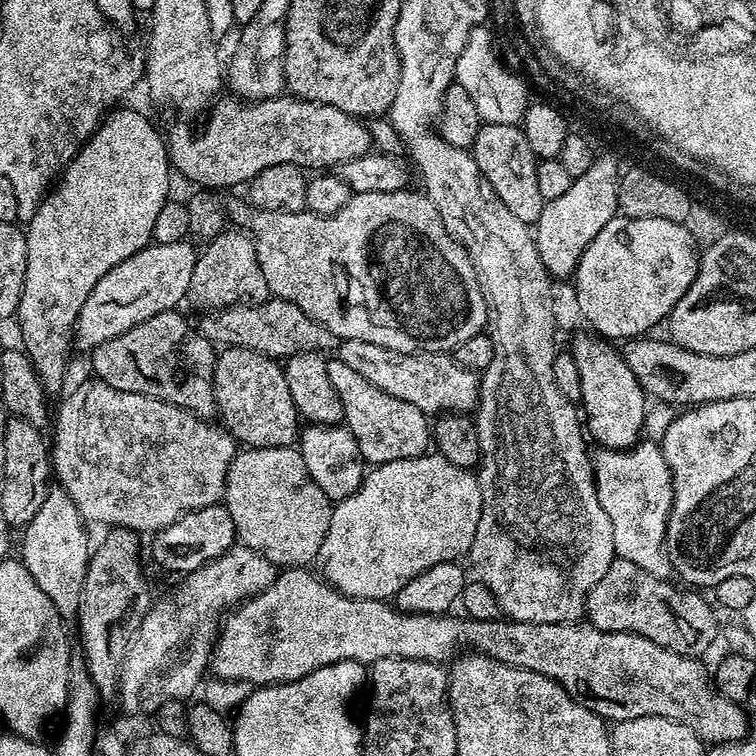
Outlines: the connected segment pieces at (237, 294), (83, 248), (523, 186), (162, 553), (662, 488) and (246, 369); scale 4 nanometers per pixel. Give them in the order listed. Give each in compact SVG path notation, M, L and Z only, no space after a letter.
M225 230L203 245L194 262L194 274L190 277L187 303L192 303L196 308L204 308L200 310L219 310L229 308L231 304L243 304L248 301L261 304L263 300L269 299L269 296L262 266L258 266L254 242L247 232Z
M124 107L111 109L101 119L92 137L80 147L76 157L65 164L34 218L26 224L26 282L14 323L20 327L22 351L49 394L55 394L64 384L68 351L74 348L76 319L90 290L102 274L114 270L114 266L126 262L130 254L138 254L138 250L153 243L152 231L154 222L158 222L158 210L170 199L170 161L165 137L142 113Z
M481 123L477 137L470 147L474 162L478 162L478 170L490 182L494 194L502 198L506 210L514 214L529 226L535 225L542 214L545 200L538 190L538 157L530 150L530 142L526 142L526 134L520 124L485 124Z
M223 503L211 504L202 510L187 512L176 522L170 522L161 532L151 537L152 556L168 572L187 574L198 570L206 562L226 554L237 543L234 519Z
M637 442L632 448L600 448L595 455L592 456L592 473L596 479L596 493L598 494L598 502L602 502L602 510L606 510L606 514L610 514L610 526L614 526L614 550L617 557L626 562L634 562L634 566L642 566L642 570L646 570L650 574L654 574L660 580L668 580L673 575L672 563L668 557L668 551L664 549L664 539L666 538L666 530L668 529L668 515L672 509L672 475L668 469L666 458L662 454L659 443L644 444L645 442Z
M225 347L214 366L214 398L223 427L232 439L248 448L293 447L302 431L302 420L290 398L284 369L273 357L254 350Z

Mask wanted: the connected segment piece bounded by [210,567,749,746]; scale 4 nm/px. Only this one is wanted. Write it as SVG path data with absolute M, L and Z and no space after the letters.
M285 567L269 588L251 596L225 615L210 661L211 671L216 671L215 675L219 679L233 682L245 680L248 686L285 684L306 678L306 674L334 662L353 660L371 666L382 658L397 656L443 665L455 660L465 650L471 650L506 666L525 668L558 682L577 702L606 722L643 716L670 718L682 726L690 726L690 730L694 730L694 734L698 734L708 746L743 740L749 735L748 716L740 709L743 707L718 691L710 679L709 669L707 672L697 657L666 650L666 646L658 646L658 642L650 642L650 638L635 636L633 632L603 632L587 622L531 624L507 618L459 620L456 614L431 616L401 612L399 608L382 600L359 600L343 596L315 571L308 571L307 567Z

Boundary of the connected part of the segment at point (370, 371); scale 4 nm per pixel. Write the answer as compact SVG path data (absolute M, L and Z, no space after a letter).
M340 340L338 358L362 374L366 382L374 382L386 394L394 394L394 398L402 398L426 414L467 413L475 409L480 397L479 375L456 363L447 352L395 352L374 346L374 342Z

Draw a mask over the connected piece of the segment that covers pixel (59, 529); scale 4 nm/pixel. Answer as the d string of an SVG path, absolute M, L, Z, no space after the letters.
M52 486L42 506L38 506L38 514L34 514L34 518L30 518L30 522L22 529L24 541L20 544L19 559L23 560L26 570L30 570L30 578L38 582L42 594L50 598L54 610L58 610L62 618L75 617L80 611L82 586L90 555L88 532L84 527L86 521L66 490Z

